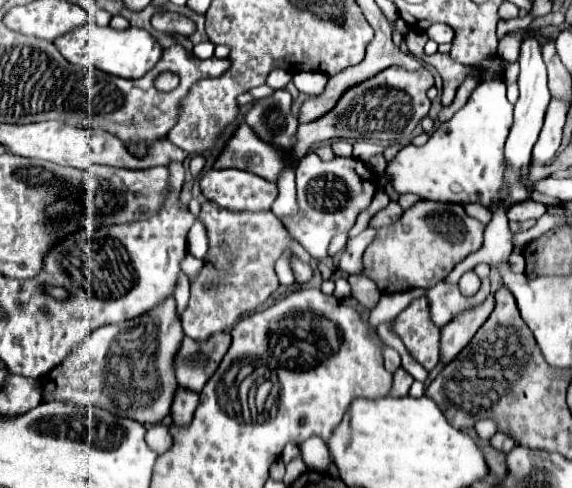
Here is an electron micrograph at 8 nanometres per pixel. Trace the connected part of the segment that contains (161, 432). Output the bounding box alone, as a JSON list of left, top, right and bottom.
[146,424,172,454]

